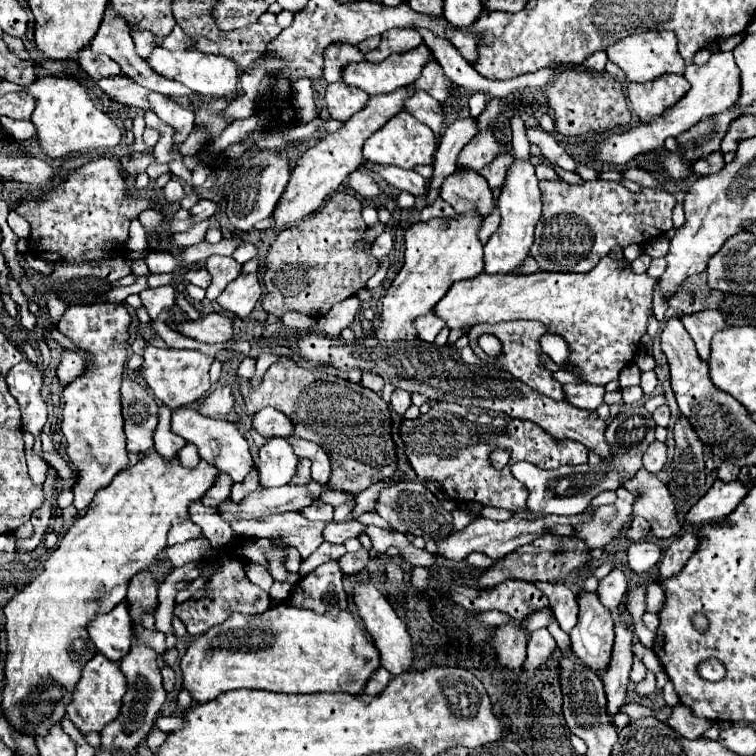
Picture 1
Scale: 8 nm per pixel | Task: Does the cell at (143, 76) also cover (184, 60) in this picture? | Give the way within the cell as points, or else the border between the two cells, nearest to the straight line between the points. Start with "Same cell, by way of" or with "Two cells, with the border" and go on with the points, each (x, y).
Two cells, with the border (145, 60), (148, 63), (148, 68), (152, 69), (152, 72), (167, 77), (168, 80), (178, 81), (189, 88)

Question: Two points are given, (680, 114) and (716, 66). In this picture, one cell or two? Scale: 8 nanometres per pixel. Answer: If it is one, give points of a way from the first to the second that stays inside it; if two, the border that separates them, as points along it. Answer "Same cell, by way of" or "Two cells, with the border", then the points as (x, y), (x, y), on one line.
Same cell, by way of (701, 89)

